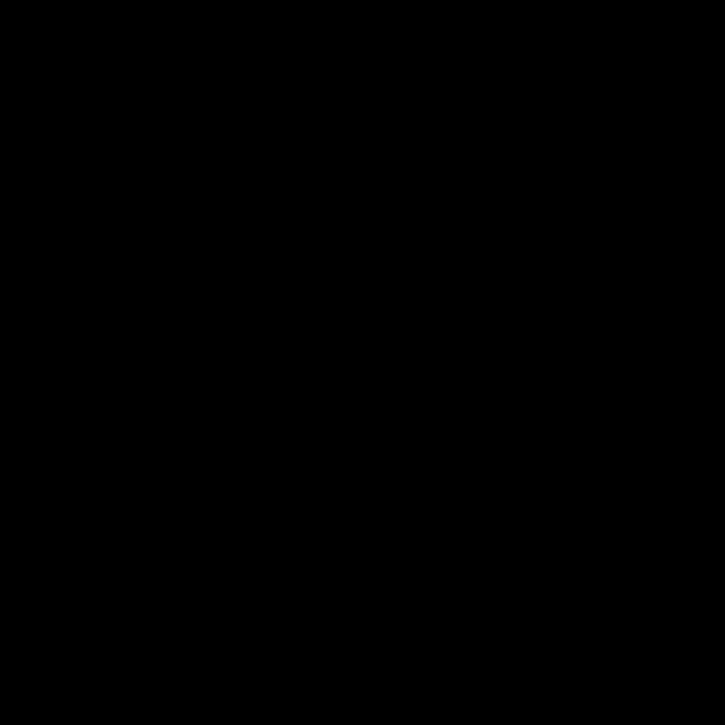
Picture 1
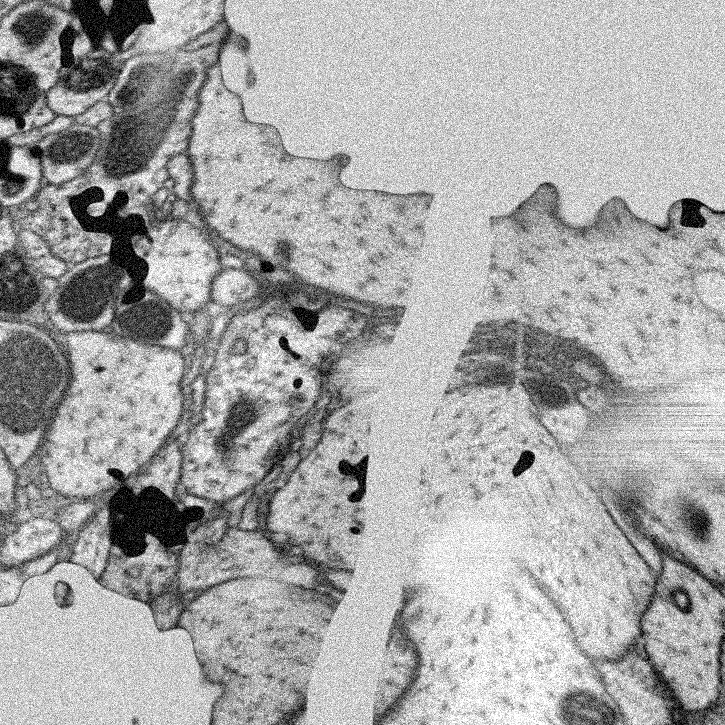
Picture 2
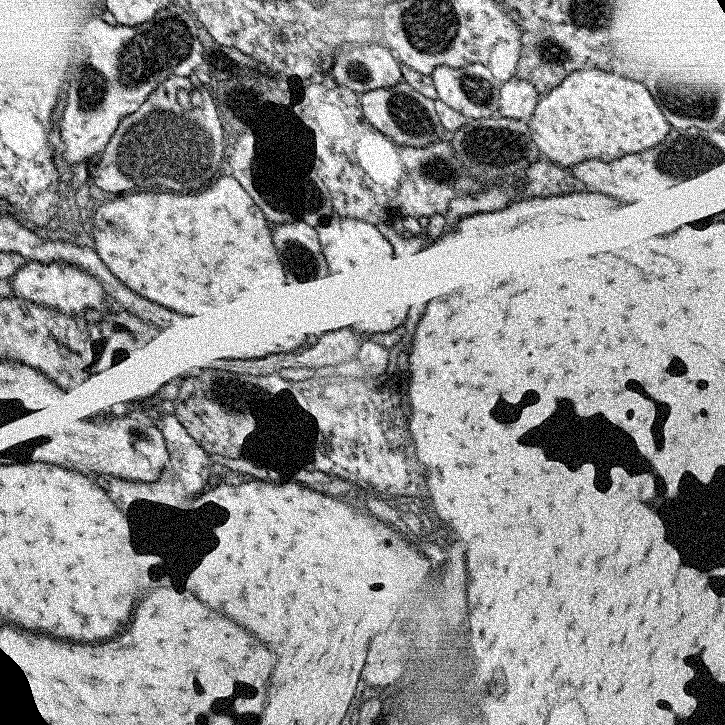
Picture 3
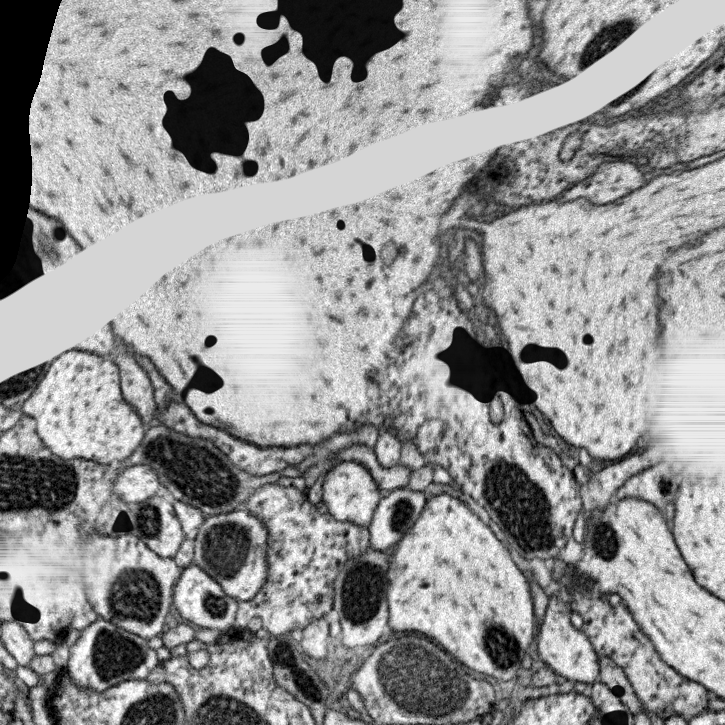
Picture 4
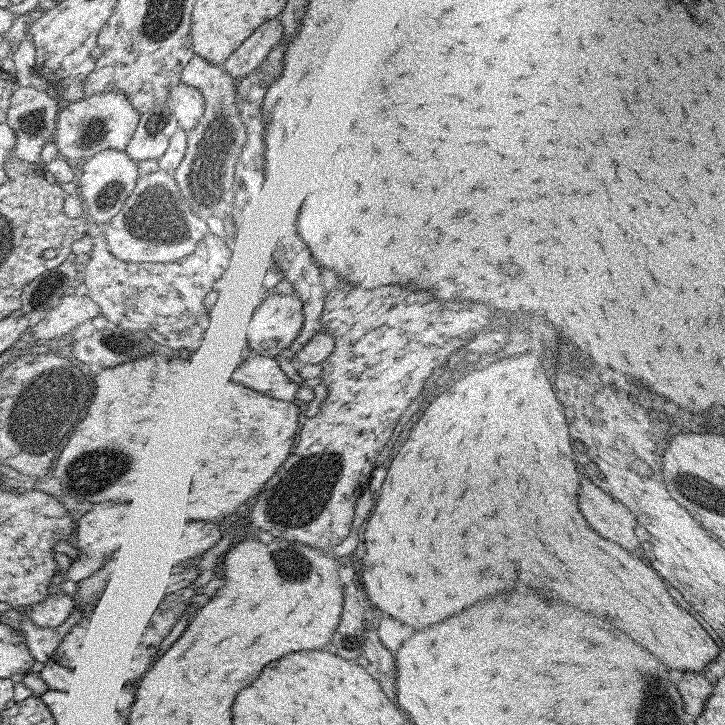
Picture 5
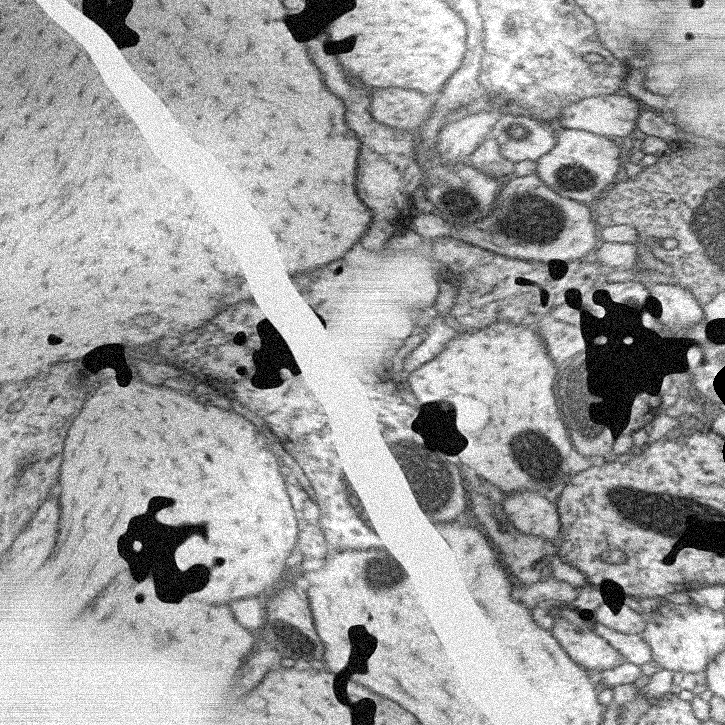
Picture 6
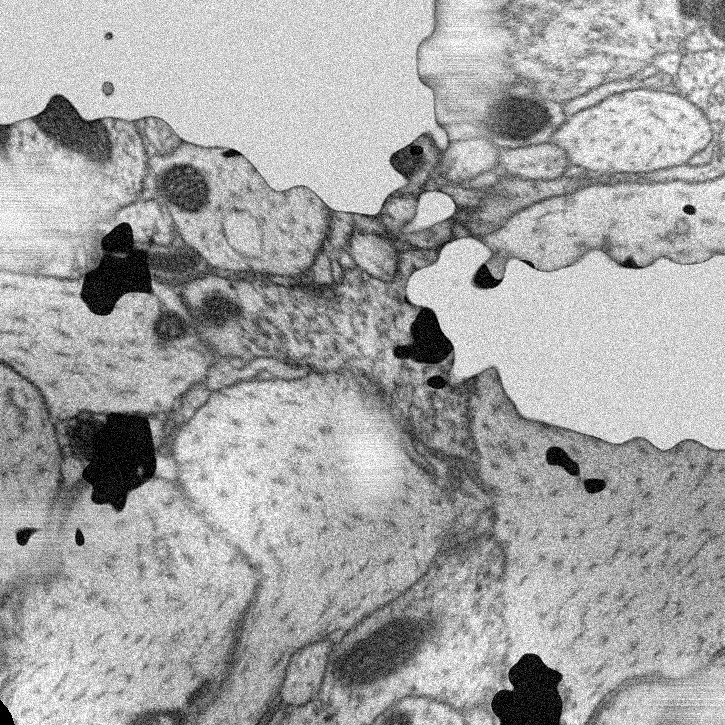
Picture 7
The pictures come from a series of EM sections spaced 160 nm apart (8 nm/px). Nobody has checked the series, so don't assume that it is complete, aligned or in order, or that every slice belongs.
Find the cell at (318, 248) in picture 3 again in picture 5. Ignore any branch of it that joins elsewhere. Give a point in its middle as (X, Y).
(259, 375)

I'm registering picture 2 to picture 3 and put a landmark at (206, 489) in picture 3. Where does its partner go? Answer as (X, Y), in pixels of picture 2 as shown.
(271, 507)

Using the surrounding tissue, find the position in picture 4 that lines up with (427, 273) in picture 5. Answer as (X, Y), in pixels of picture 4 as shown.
(353, 328)

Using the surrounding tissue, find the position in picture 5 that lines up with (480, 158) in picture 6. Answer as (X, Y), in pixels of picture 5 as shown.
(181, 154)

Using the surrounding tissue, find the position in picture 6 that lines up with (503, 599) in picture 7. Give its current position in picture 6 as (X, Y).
(7, 372)

